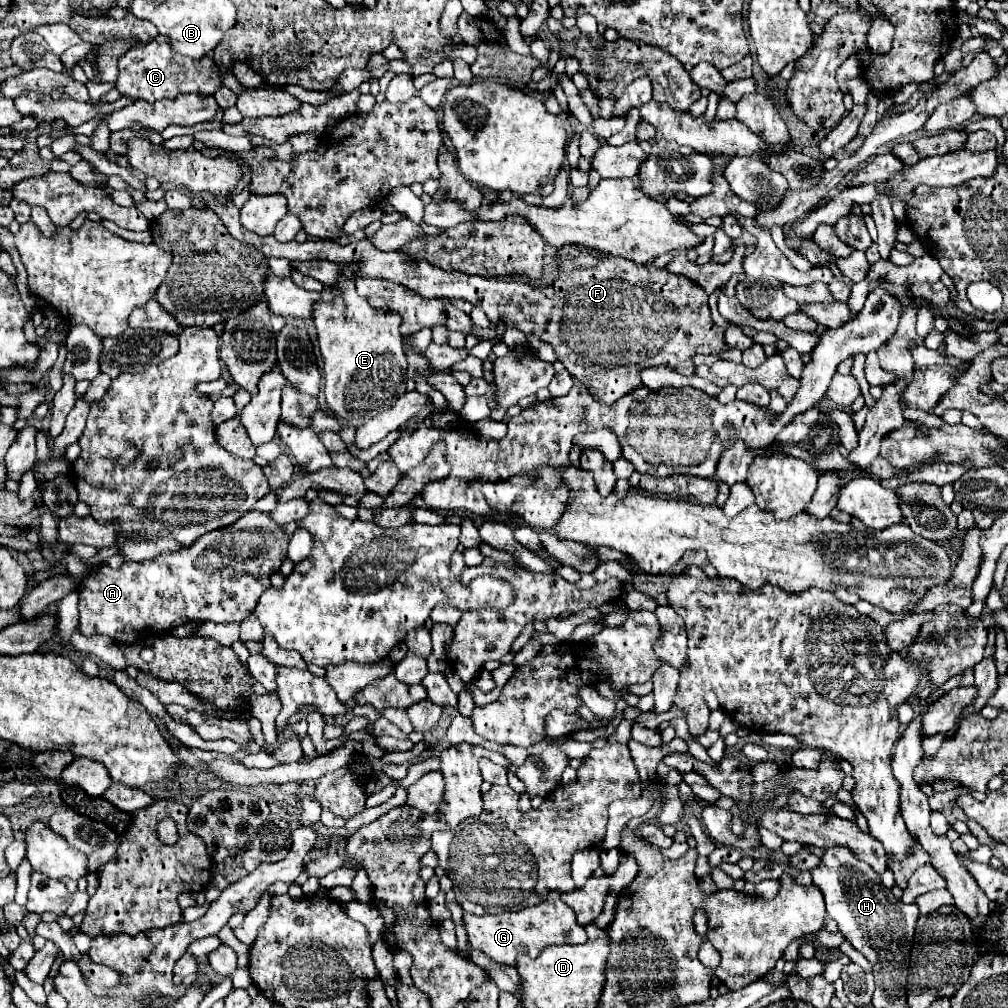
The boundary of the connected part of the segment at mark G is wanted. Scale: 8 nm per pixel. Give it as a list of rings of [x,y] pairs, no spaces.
[[[551,891],[547,899],[541,905],[527,907],[517,913],[501,913],[501,915],[471,915],[463,913],[463,925],[467,931],[467,941],[471,949],[485,953],[497,963],[505,963],[511,967],[517,967],[519,955],[529,955],[531,959],[539,957],[539,953],[549,945],[559,943],[583,943],[587,941],[585,929],[577,923],[575,913],[571,907],[567,907],[559,893]]]

